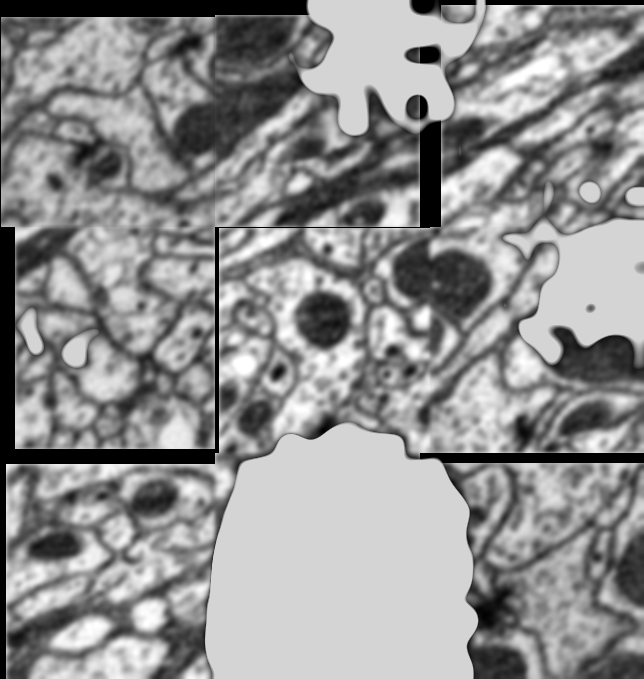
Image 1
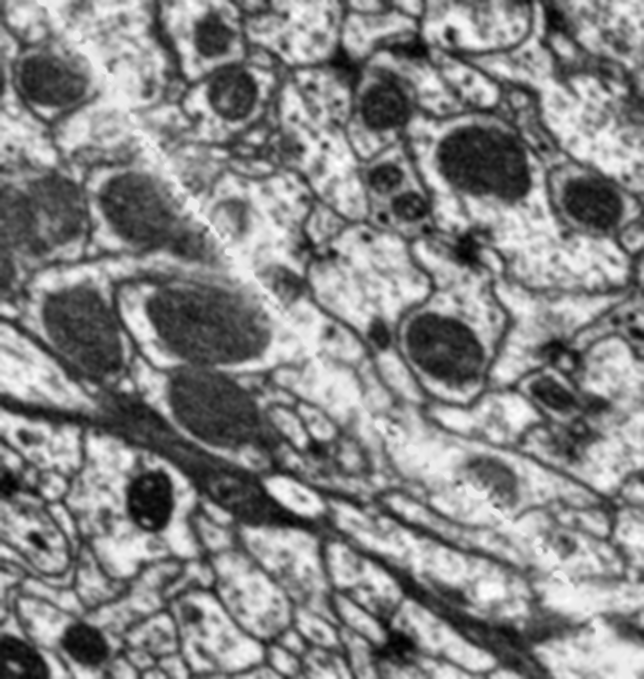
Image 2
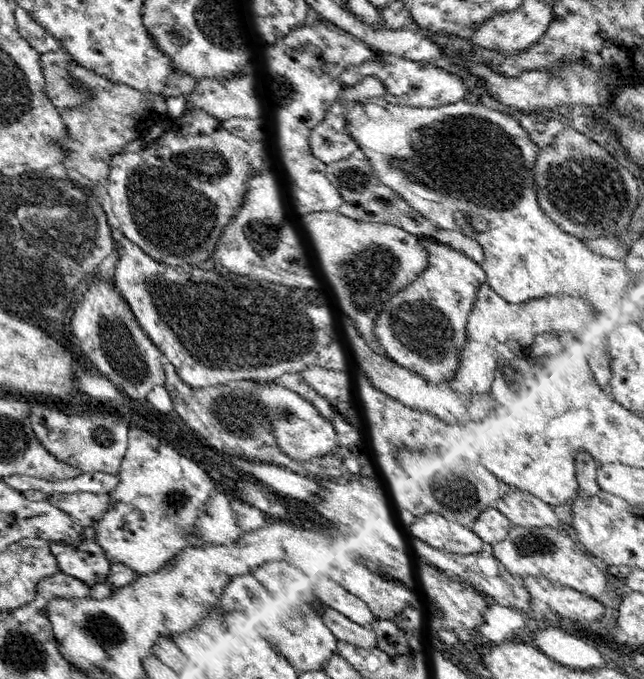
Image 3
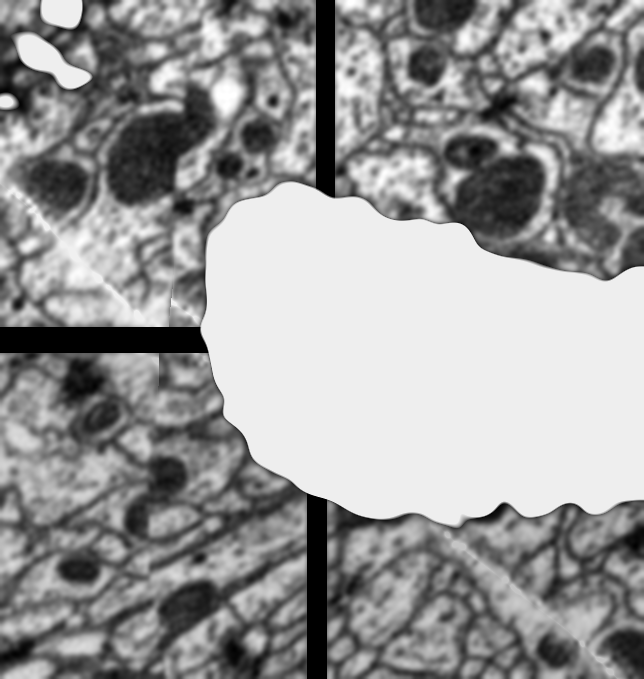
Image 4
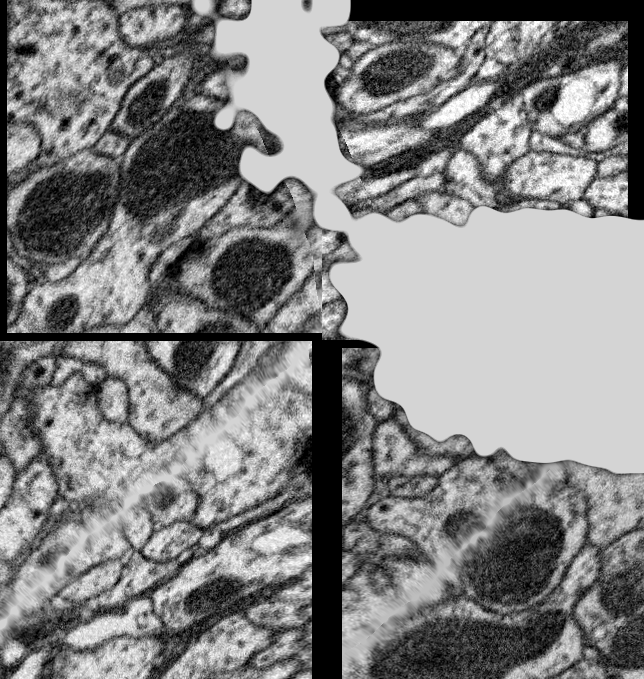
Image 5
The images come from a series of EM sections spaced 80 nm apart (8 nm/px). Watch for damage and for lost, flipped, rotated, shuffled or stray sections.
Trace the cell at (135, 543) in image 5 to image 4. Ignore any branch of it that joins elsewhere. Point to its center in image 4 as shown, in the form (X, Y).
(110, 548)

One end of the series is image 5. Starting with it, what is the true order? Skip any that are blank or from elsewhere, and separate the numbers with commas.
5, 1, 3, 4, 2

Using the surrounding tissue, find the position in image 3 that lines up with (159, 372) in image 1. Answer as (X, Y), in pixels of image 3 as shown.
(102, 588)

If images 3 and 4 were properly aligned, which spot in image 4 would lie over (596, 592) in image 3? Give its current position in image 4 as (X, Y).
(10, 612)

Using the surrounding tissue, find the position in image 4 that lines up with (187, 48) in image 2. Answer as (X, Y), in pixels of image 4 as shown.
(470, 14)

